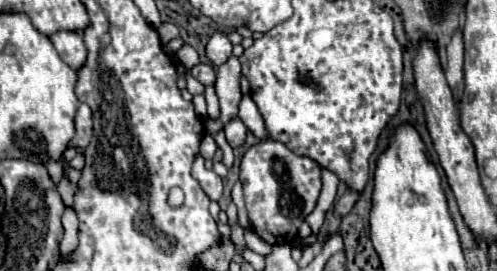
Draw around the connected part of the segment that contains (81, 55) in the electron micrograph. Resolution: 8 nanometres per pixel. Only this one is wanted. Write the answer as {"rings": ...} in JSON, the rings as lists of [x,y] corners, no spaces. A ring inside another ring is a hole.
{"rings":[[[59,31],[51,35],[51,43],[57,49],[59,57],[73,69],[79,71],[87,59],[87,47],[79,33],[73,31]]]}

